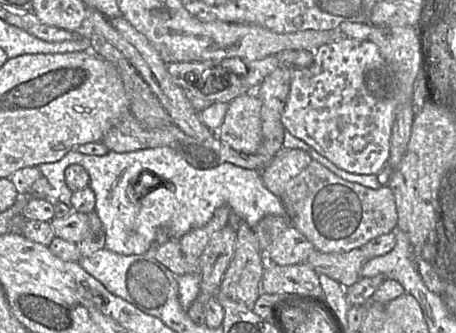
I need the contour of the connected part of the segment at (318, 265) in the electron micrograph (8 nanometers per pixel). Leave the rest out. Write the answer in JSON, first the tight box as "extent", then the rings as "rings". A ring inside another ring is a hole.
{"extent":[306,248,368,288],"rings":[[[361,248],[348,252],[323,253],[315,250],[306,260],[315,272],[339,282],[344,288],[356,283],[360,278],[360,271],[368,261]]]}

